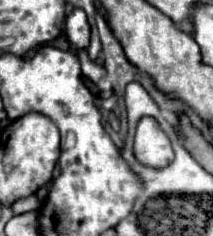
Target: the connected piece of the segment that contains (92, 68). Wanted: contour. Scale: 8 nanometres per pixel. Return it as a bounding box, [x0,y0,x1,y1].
[79,49,105,82]

